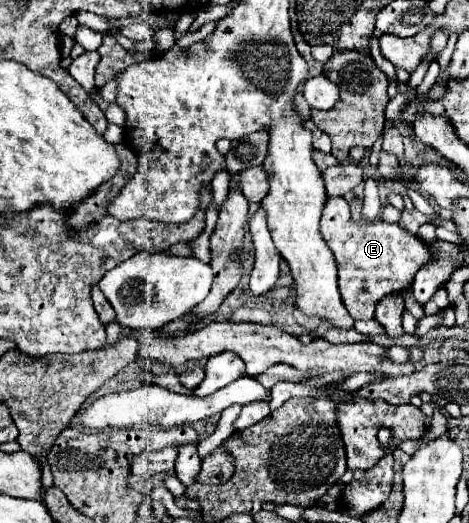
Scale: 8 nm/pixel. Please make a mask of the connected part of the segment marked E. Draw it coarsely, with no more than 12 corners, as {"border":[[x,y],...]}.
{"border":[[344,198],[320,230],[342,302],[372,320],[430,260],[398,224],[354,224]]}

